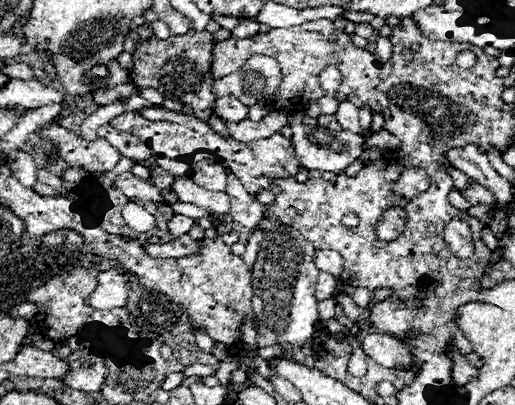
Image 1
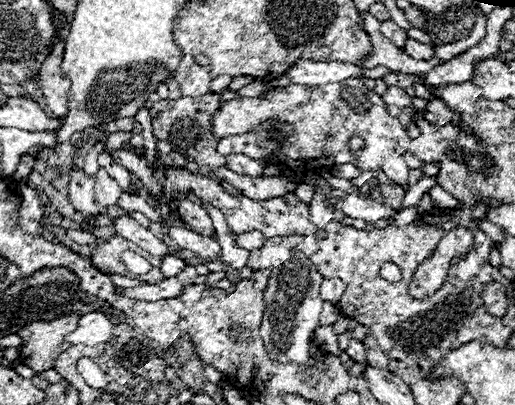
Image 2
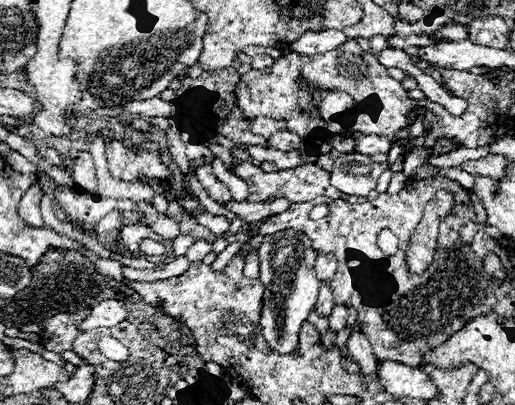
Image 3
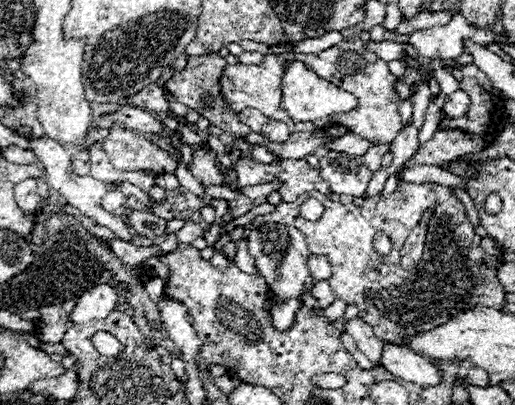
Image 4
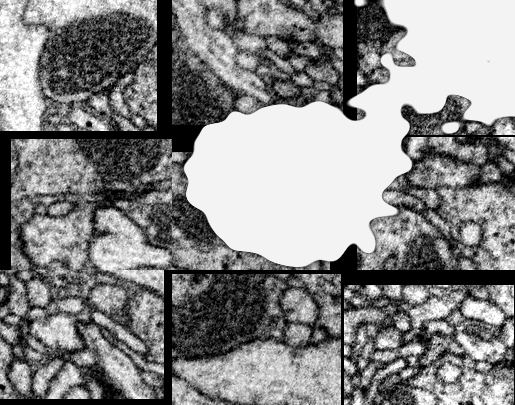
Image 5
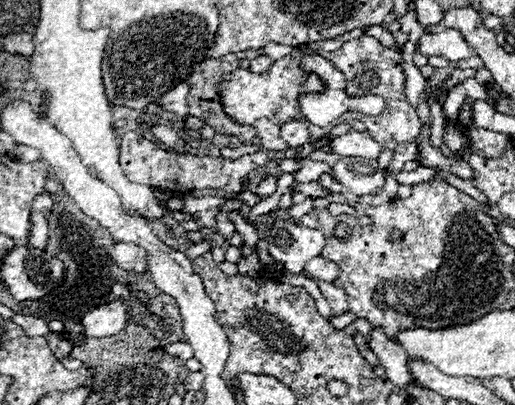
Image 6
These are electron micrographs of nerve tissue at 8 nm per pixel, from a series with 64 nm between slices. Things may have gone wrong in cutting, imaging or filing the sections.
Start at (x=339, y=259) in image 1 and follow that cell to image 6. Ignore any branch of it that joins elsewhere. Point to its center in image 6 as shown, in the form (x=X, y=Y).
(x=322, y=269)

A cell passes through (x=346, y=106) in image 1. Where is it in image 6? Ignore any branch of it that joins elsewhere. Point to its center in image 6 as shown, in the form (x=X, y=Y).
(x=354, y=144)

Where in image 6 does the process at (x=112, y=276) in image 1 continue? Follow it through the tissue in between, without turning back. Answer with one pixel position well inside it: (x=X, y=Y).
(x=105, y=321)

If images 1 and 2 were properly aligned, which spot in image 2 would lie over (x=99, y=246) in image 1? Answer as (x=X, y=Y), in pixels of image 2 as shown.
(x=90, y=288)

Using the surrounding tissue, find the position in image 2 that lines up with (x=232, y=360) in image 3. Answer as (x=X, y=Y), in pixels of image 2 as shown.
(x=233, y=369)

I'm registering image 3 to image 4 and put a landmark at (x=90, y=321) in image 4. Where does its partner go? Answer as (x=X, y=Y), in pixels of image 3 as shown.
(x=96, y=331)

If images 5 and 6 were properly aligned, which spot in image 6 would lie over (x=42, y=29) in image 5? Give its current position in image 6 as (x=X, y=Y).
(x=98, y=38)

